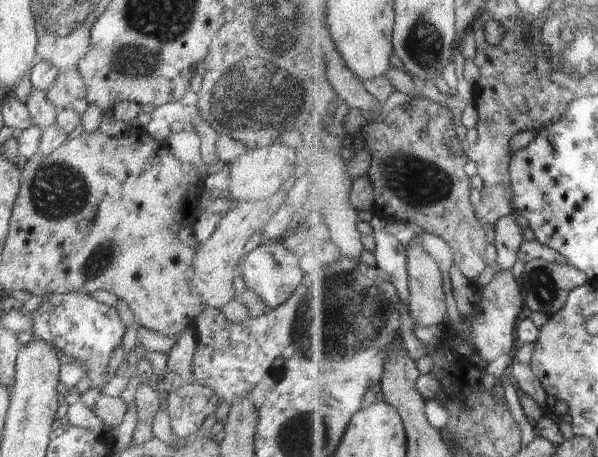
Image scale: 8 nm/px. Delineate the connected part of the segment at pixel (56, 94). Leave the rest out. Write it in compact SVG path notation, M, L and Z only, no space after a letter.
M77 66L56 76L54 84L46 91L48 102L58 111L70 109L70 104L87 93L86 84L77 70Z

